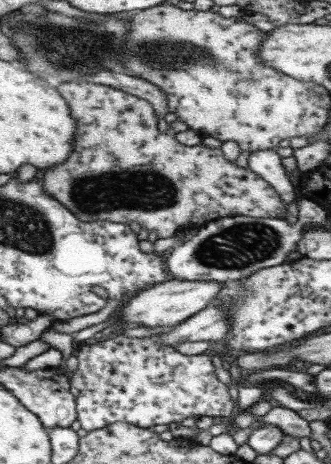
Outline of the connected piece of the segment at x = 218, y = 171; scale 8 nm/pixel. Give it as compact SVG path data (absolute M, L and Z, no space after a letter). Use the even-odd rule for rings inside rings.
M85 81L62 82L61 85L59 85L59 93L65 97L65 101L67 101L69 107L71 107L71 115L77 119L77 141L75 141L75 149L73 149L69 161L45 173L43 189L45 189L45 193L49 193L53 199L65 205L77 219L87 223L103 220L129 224L135 221L135 223L139 223L143 229L147 229L147 231L151 232L152 238L165 239L165 237L173 236L173 233L177 233L177 231L181 232L189 229L197 229L197 227L205 226L210 221L225 217L245 216L281 219L287 217L288 205L281 200L281 196L277 194L277 190L275 190L269 182L261 179L257 173L251 171L251 169L240 167L235 164L235 162L229 162L229 160L223 156L221 148L209 148L205 147L203 144L195 145L195 147L181 145L176 139L177 131L173 130L170 125L165 132L159 131L159 127L157 126L158 117L153 105L151 105L149 101L107 85ZM195 195L201 197L201 203L197 203Z

